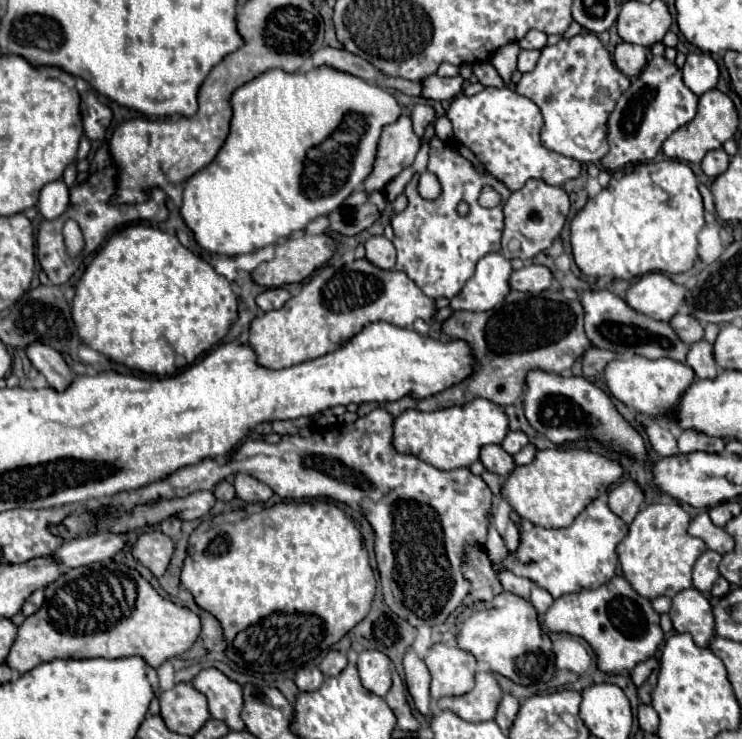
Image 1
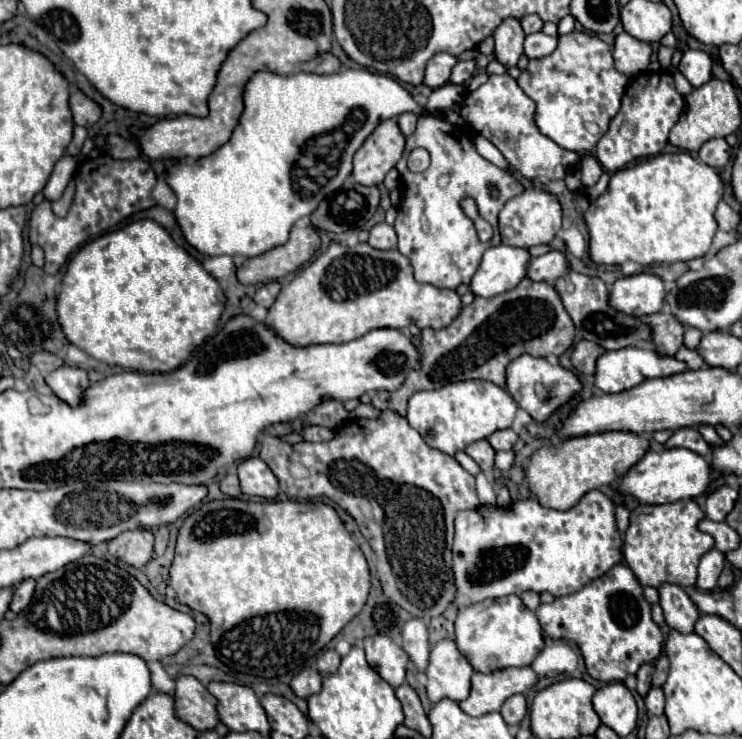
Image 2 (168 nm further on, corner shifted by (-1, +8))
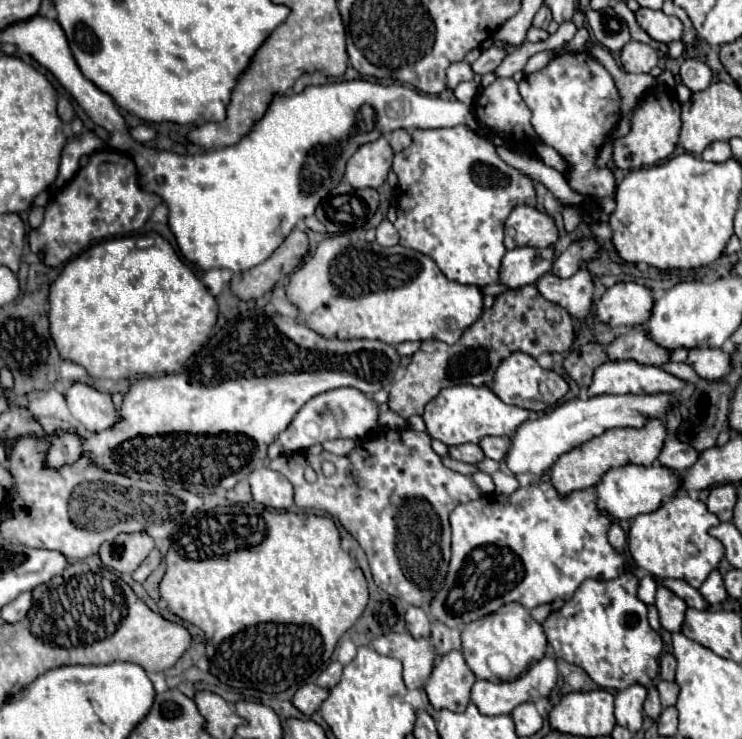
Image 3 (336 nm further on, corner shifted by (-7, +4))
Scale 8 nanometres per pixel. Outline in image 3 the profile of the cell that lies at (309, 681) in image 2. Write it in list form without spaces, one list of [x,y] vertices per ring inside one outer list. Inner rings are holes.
[[[307,683],[303,687],[297,689],[297,693],[293,695],[293,705],[303,713],[303,715],[311,715],[319,709],[319,705],[327,699],[329,691],[315,685],[315,683]]]

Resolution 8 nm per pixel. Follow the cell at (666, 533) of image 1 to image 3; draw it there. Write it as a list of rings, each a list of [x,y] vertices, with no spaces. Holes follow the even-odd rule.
[[[679,493],[673,501],[665,501],[657,513],[645,513],[633,519],[629,529],[629,553],[637,567],[645,569],[657,581],[681,579],[699,589],[725,553],[721,541],[707,533],[715,525],[719,525],[719,519],[707,511],[703,501]]]

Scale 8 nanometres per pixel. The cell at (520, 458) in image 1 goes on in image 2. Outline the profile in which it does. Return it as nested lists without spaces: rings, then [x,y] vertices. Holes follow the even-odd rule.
[[[503,451],[503,453],[497,453],[495,455],[495,469],[499,471],[507,471],[511,465],[513,465],[513,451]]]

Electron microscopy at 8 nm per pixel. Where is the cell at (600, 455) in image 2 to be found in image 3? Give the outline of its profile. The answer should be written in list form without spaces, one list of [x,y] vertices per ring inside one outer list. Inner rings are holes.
[[[651,419],[641,429],[609,429],[603,435],[593,437],[585,445],[561,455],[555,461],[555,465],[549,469],[551,485],[555,487],[555,491],[559,495],[565,497],[573,491],[583,491],[583,489],[595,487],[597,481],[601,481],[601,477],[613,467],[621,467],[621,465],[629,465],[629,463],[653,465],[661,453],[665,437],[667,437],[667,431],[665,431],[665,425],[661,419]]]

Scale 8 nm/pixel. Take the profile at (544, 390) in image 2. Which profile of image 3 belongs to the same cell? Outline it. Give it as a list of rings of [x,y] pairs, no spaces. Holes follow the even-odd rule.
[[[513,353],[513,357],[509,357],[509,361],[503,361],[501,369],[497,369],[491,389],[497,393],[501,401],[509,405],[517,405],[527,411],[543,413],[549,407],[553,407],[569,391],[569,383],[559,373],[551,369],[541,369],[539,363],[527,353]]]

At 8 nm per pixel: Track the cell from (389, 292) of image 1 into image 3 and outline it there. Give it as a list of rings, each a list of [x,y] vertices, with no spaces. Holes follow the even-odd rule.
[[[333,235],[321,241],[315,253],[305,257],[303,265],[293,271],[285,293],[299,311],[299,323],[307,323],[317,335],[325,339],[379,339],[389,345],[427,339],[453,345],[483,311],[483,295],[479,287],[449,281],[437,269],[435,261],[423,253],[401,245],[385,249],[377,243],[353,243],[347,235]]]

